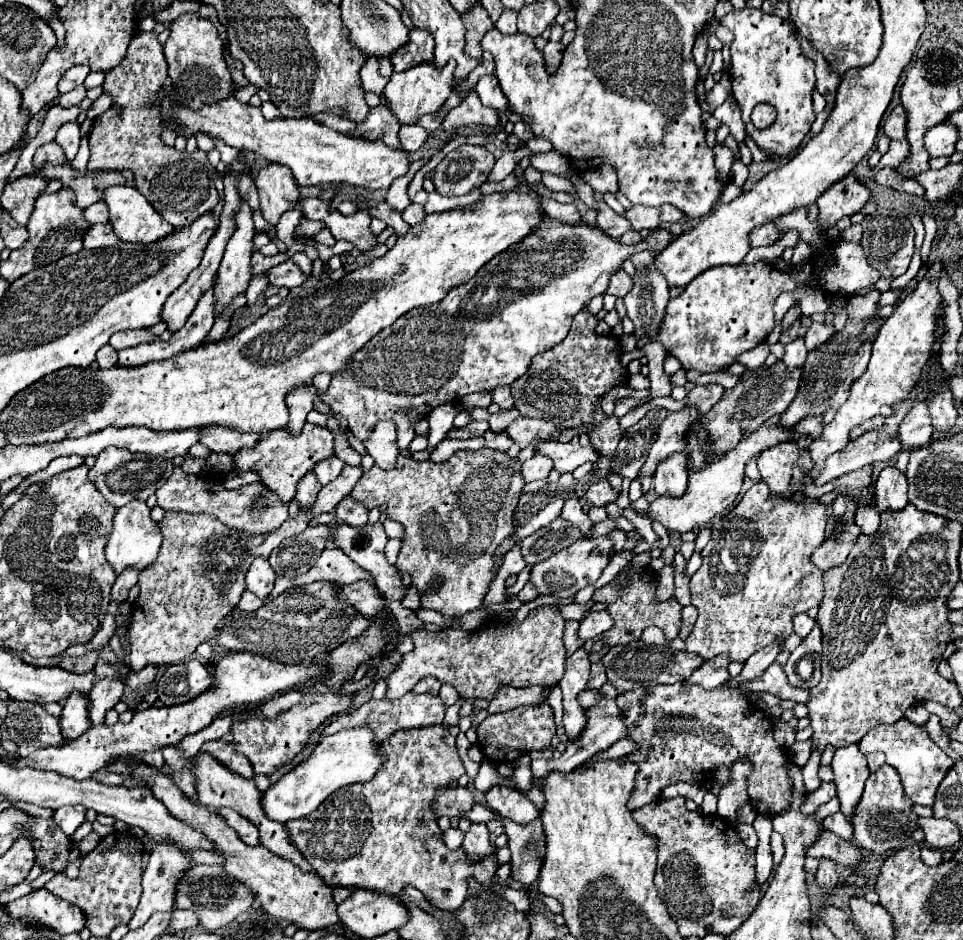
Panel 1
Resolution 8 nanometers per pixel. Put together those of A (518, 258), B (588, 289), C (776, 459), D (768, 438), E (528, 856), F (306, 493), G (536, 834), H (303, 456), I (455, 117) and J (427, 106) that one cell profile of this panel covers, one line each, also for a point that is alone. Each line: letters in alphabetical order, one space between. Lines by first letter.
A B
C
D
E G
F
H
I
J

